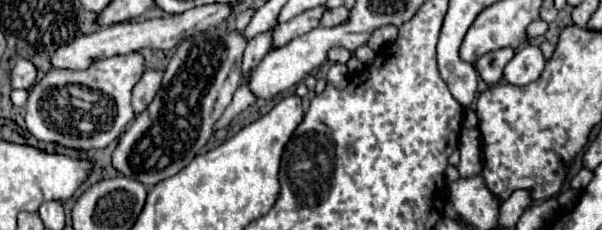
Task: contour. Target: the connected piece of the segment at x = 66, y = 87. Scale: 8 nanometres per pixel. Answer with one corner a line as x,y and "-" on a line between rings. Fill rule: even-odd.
138,51
102,59
92,63
86,71
50,69
28,95
26,127
36,139
46,143
56,143
76,151
104,149
134,121
132,89
144,71
146,65

